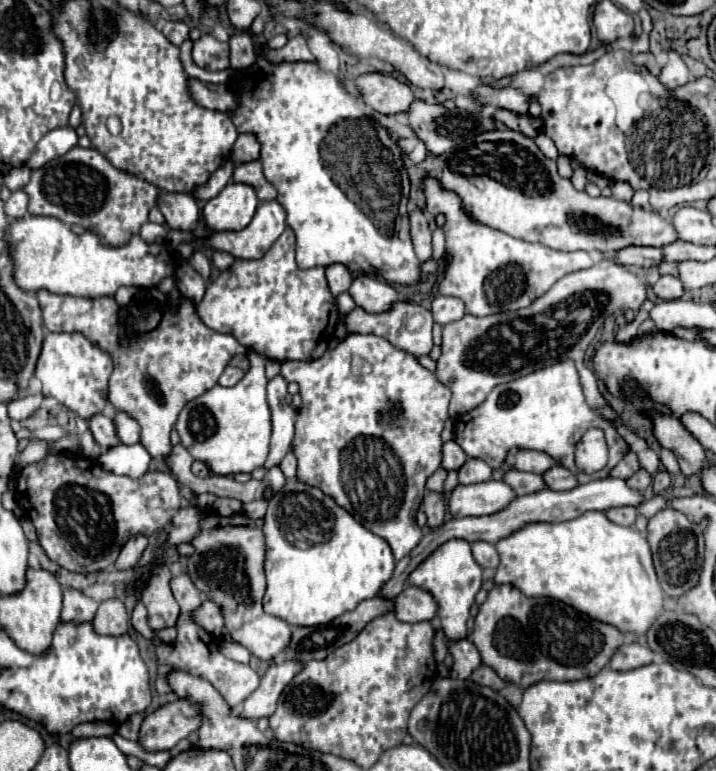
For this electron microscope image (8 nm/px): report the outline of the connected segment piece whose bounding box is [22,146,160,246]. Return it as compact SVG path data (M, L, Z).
M74 146L60 158L32 170L30 182L22 188L28 198L28 212L36 216L54 216L64 224L80 224L96 232L104 244L124 244L148 220L148 212L156 206L160 190L146 180L114 168L94 148Z

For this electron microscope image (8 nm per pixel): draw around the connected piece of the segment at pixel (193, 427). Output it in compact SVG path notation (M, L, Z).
M248 350L246 356L250 360L250 368L236 386L214 386L200 398L188 402L176 420L182 446L194 460L206 462L212 474L230 476L252 472L264 466L270 452L272 414L266 400L266 358L254 350Z

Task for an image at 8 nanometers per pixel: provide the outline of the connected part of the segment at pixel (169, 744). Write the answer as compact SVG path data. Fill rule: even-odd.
M186 698L174 700L148 714L140 728L140 744L146 750L172 750L182 738L202 724L202 708Z

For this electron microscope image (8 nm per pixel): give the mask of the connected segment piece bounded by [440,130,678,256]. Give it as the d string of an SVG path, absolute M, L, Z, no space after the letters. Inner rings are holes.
M514 130L478 134L468 146L460 146L450 152L440 176L440 186L460 196L464 212L474 222L496 228L526 242L546 244L554 250L598 250L612 256L628 246L666 246L678 240L676 228L658 212L634 208L630 202L622 202L612 196L592 198L586 192L578 192L568 178L558 174L556 162L544 158L532 138Z

